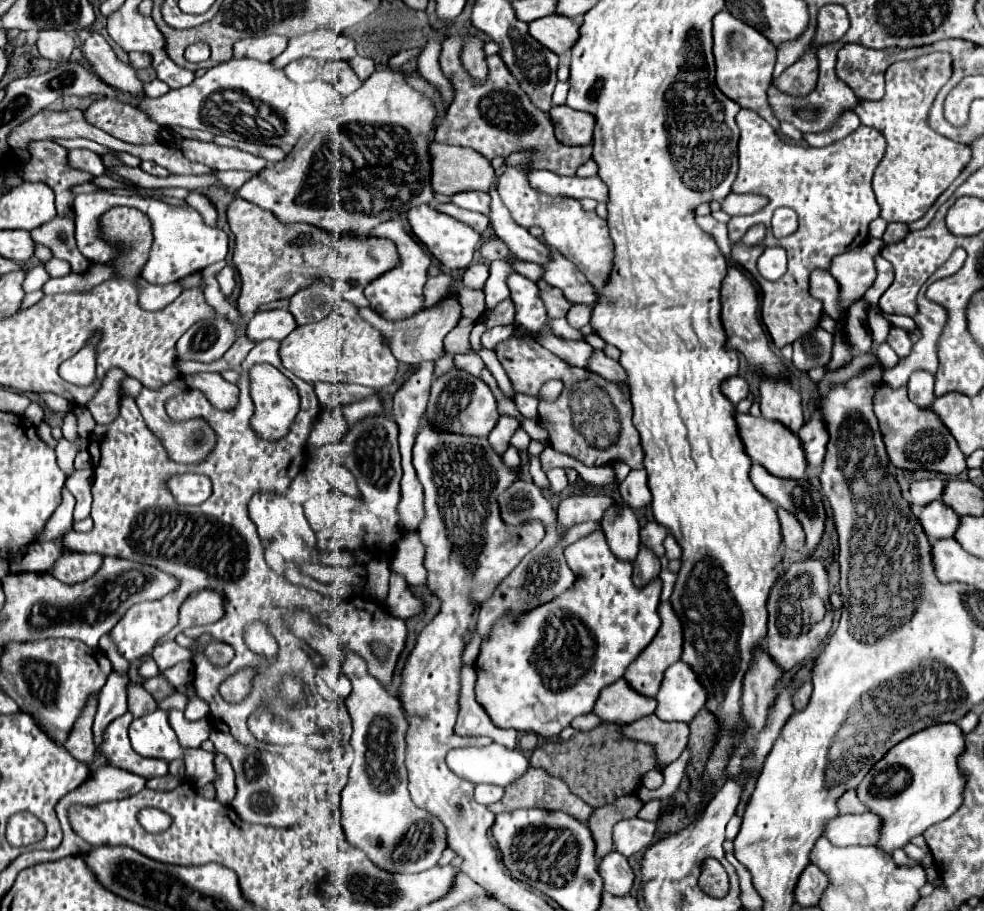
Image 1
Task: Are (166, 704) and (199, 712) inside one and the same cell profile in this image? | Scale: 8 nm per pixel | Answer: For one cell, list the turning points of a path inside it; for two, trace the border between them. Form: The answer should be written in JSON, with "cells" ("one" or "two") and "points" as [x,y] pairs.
{"cells":"two","points":[[175,691],[184,693],[188,697],[188,705],[187,708],[184,710]]}

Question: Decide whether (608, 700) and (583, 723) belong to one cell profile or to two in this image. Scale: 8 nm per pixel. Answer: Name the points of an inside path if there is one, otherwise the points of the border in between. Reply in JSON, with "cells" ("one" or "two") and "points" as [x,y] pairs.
{"cells":"two","points":[[593,712],[595,715],[598,715],[602,719],[602,722]]}

